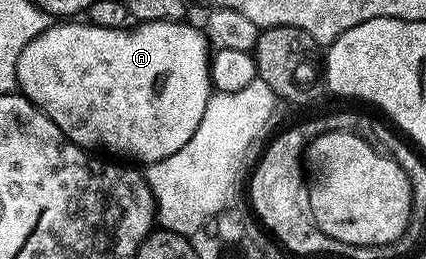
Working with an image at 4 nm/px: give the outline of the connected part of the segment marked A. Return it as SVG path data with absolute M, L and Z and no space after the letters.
M83 21L56 22L25 45L17 61L18 90L46 113L65 137L81 148L106 153L123 161L143 163L139 165L173 157L173 153L197 133L197 125L201 125L201 117L205 117L205 109L213 94L213 51L207 48L208 36L204 32L203 36L191 21L136 22L119 28L103 28L90 21L79 22Z

